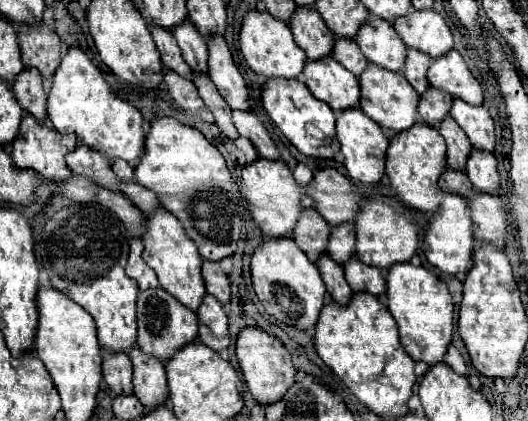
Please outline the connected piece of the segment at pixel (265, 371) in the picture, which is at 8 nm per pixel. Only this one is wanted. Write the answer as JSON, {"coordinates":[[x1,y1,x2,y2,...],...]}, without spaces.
{"coordinates":[[245,328,237,338,237,360,243,372,243,378,259,404,271,404,283,398,285,390,295,382,295,368,287,348,267,332,259,328]]}

